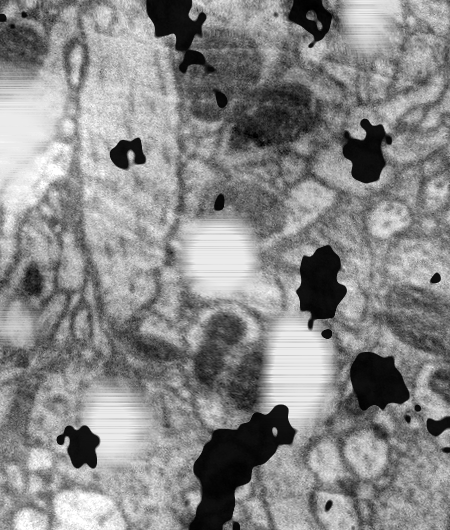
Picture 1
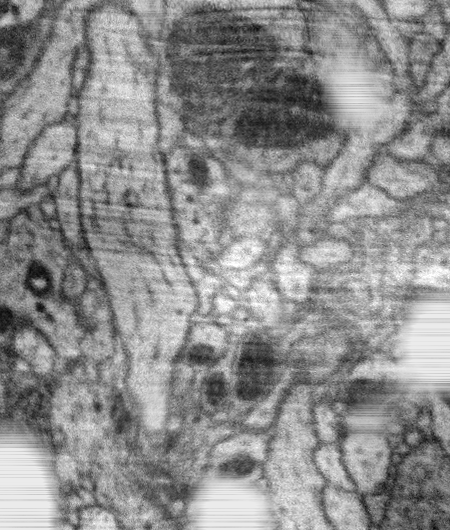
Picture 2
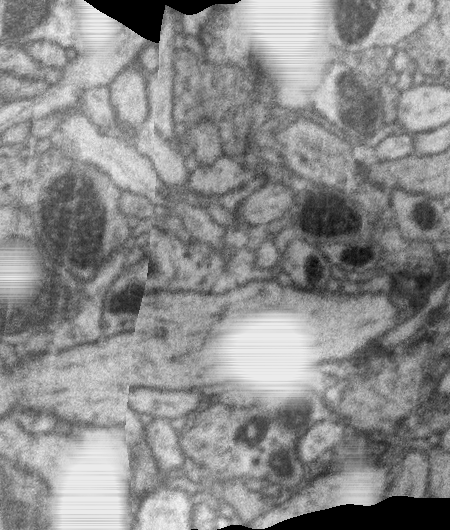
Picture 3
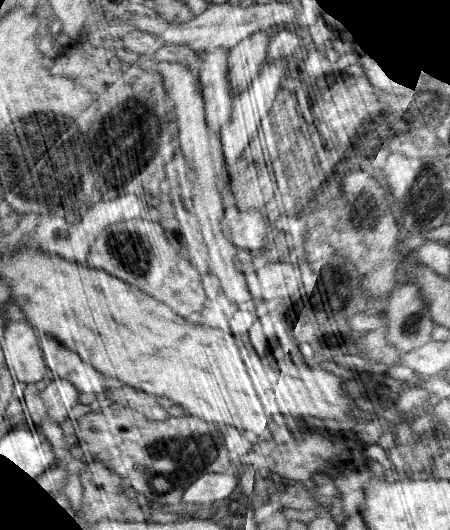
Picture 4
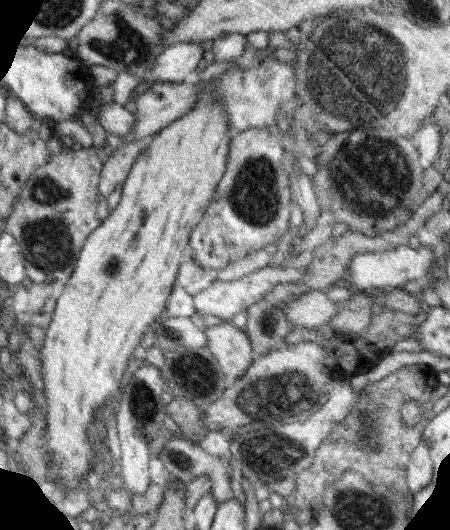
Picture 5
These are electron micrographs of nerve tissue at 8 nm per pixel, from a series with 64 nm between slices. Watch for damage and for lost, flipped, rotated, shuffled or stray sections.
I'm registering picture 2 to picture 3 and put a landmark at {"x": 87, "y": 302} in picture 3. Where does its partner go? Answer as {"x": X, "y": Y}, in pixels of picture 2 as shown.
{"x": 197, "y": 129}

